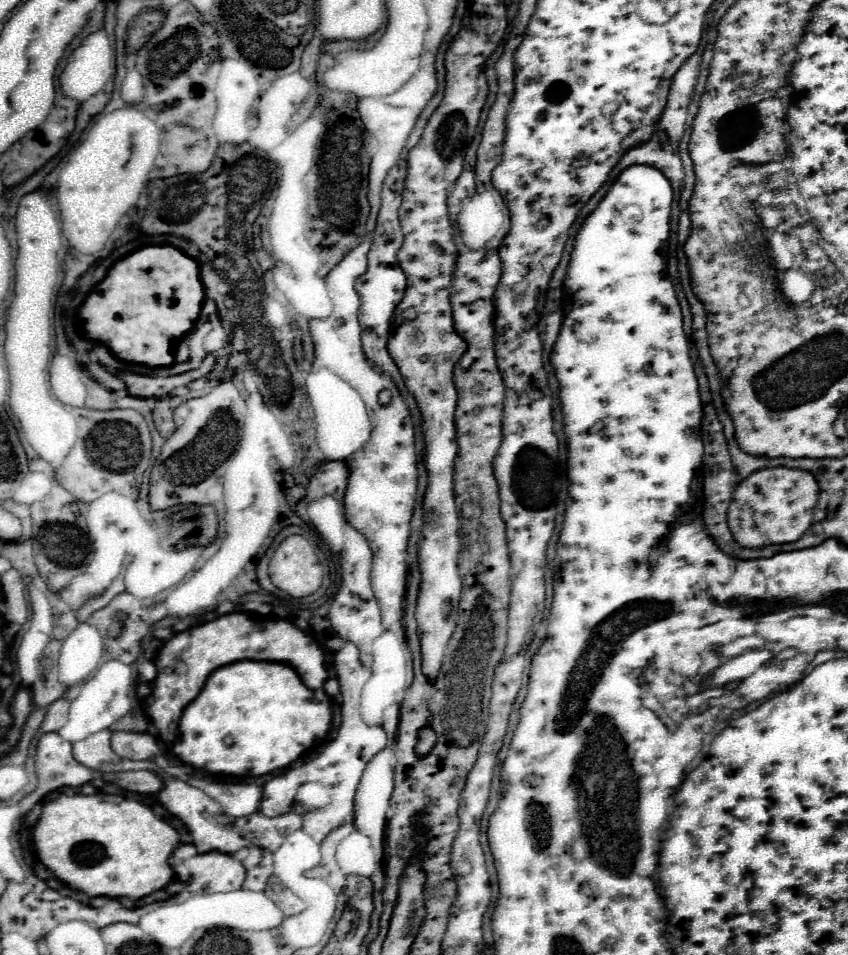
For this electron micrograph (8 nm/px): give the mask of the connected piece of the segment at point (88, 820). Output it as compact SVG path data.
M60 794L58 800L44 804L42 818L34 826L34 846L46 868L50 868L70 888L86 892L88 896L124 896L130 900L140 900L156 890L162 890L168 882L174 880L174 870L168 858L180 846L180 834L166 820L158 818L152 808L138 800L114 794Z

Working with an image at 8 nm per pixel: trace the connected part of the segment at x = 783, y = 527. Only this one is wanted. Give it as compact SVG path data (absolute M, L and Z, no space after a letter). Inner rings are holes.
M784 466L762 468L760 472L752 472L752 476L744 478L736 486L728 508L728 526L740 546L746 548L794 542L810 528L818 496L820 482L812 472ZM806 492L808 498L800 498L800 494Z

